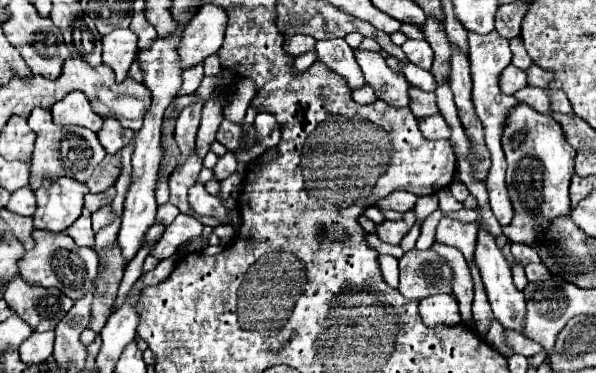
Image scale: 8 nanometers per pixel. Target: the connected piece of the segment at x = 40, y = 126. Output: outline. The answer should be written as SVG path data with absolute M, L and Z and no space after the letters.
M35 108L33 114L27 118L27 122L31 130L37 134L33 158L31 158L31 178L29 178L29 188L33 192L43 186L43 180L55 182L57 178L63 178L63 176L69 176L77 182L87 182L93 168L107 154L103 146L99 146L95 132L91 132L89 128L81 128L81 126L57 126L51 120L51 110Z

